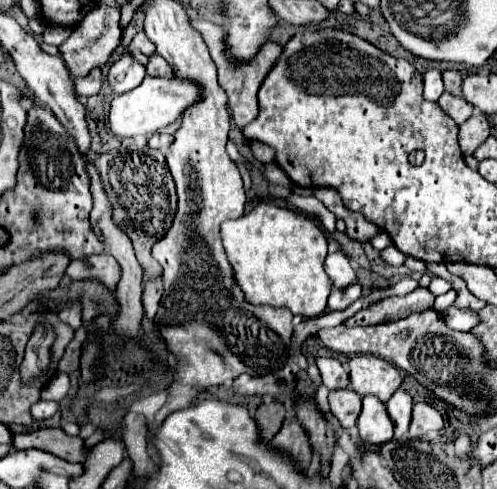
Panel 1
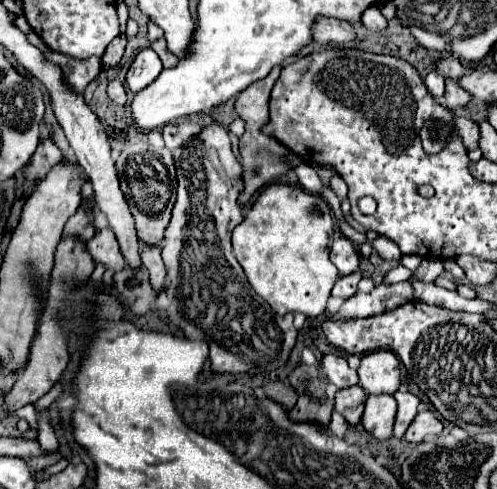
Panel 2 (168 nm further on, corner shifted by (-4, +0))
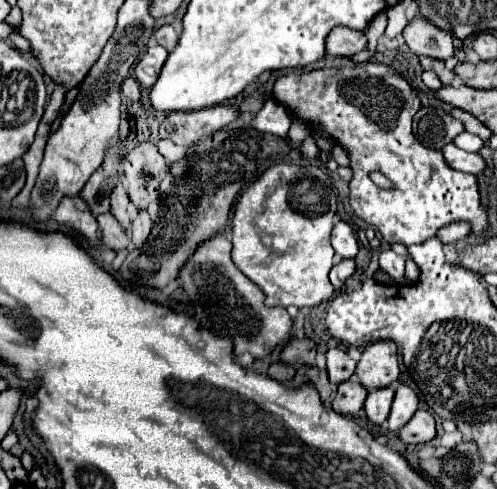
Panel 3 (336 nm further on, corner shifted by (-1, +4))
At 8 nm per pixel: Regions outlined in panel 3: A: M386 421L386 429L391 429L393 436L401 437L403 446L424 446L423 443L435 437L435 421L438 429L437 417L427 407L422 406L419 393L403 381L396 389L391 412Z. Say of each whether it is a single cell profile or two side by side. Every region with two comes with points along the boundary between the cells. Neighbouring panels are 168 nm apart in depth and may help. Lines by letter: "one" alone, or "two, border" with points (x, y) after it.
A: two, border (421, 405), (409, 420), (396, 435)

